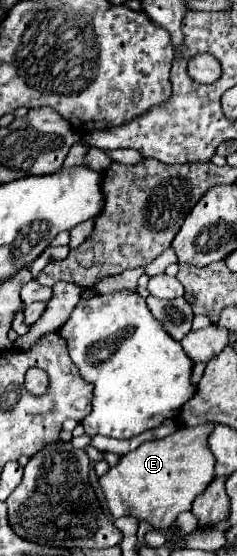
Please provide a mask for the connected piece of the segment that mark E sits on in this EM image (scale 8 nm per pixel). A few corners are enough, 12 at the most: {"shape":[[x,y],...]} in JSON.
{"shape":[[213,424],[179,428],[99,478],[113,518],[167,532],[213,480]]}

